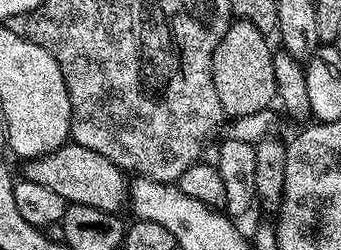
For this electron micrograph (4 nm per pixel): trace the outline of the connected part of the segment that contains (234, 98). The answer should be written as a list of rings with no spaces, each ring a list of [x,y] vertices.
[[[242,21],[230,22],[227,33],[223,33],[213,54],[215,93],[219,93],[219,105],[223,105],[226,116],[236,120],[268,111],[274,106],[277,86],[273,52],[270,40],[265,39],[263,33],[255,29],[255,25]]]

